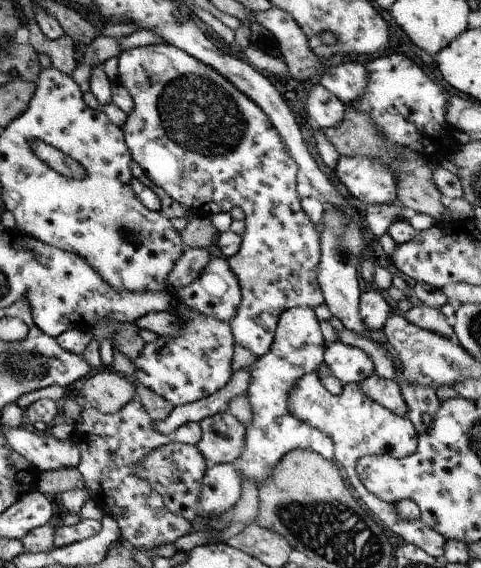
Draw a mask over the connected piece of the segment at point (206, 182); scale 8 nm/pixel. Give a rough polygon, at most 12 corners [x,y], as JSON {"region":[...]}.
{"region":[[170,44],[121,51],[132,160],[240,207],[236,345],[325,304],[320,234],[268,116]]}

